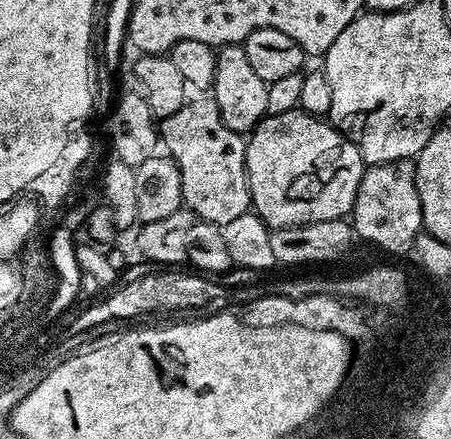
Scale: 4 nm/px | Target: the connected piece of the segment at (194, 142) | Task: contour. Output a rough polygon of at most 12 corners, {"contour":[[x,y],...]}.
{"contour":[[209,95],[159,133],[202,222],[250,212],[246,138]]}

